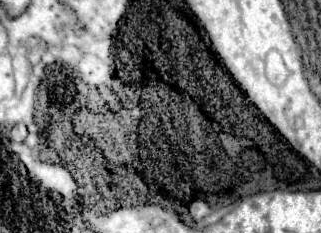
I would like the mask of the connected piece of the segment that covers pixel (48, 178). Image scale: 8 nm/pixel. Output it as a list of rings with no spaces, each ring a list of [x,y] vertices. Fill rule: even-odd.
[[[23,146],[19,158],[23,160],[23,164],[27,166],[31,178],[39,180],[51,194],[61,194],[63,198],[71,200],[75,206],[81,208],[81,198],[77,196],[77,182],[73,180],[73,176],[61,166],[61,164],[47,164],[47,162],[35,162],[31,160],[27,148]]]

